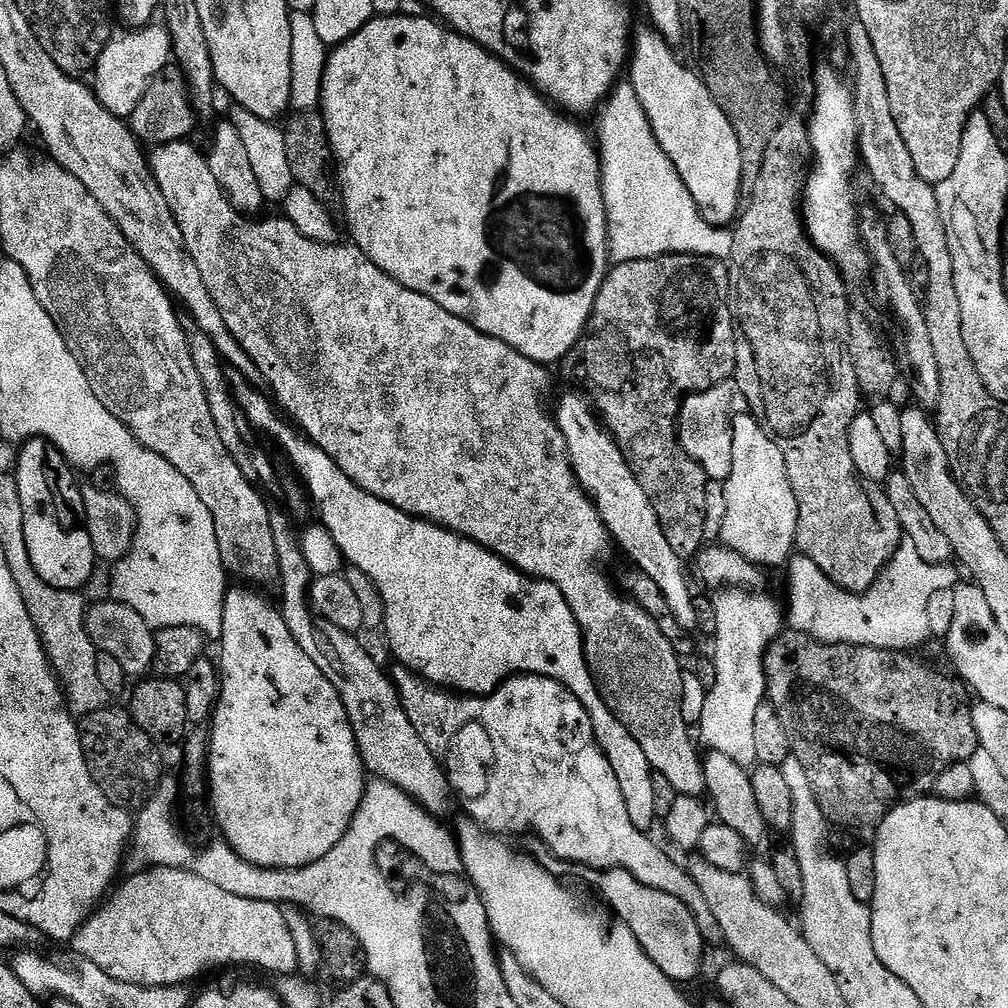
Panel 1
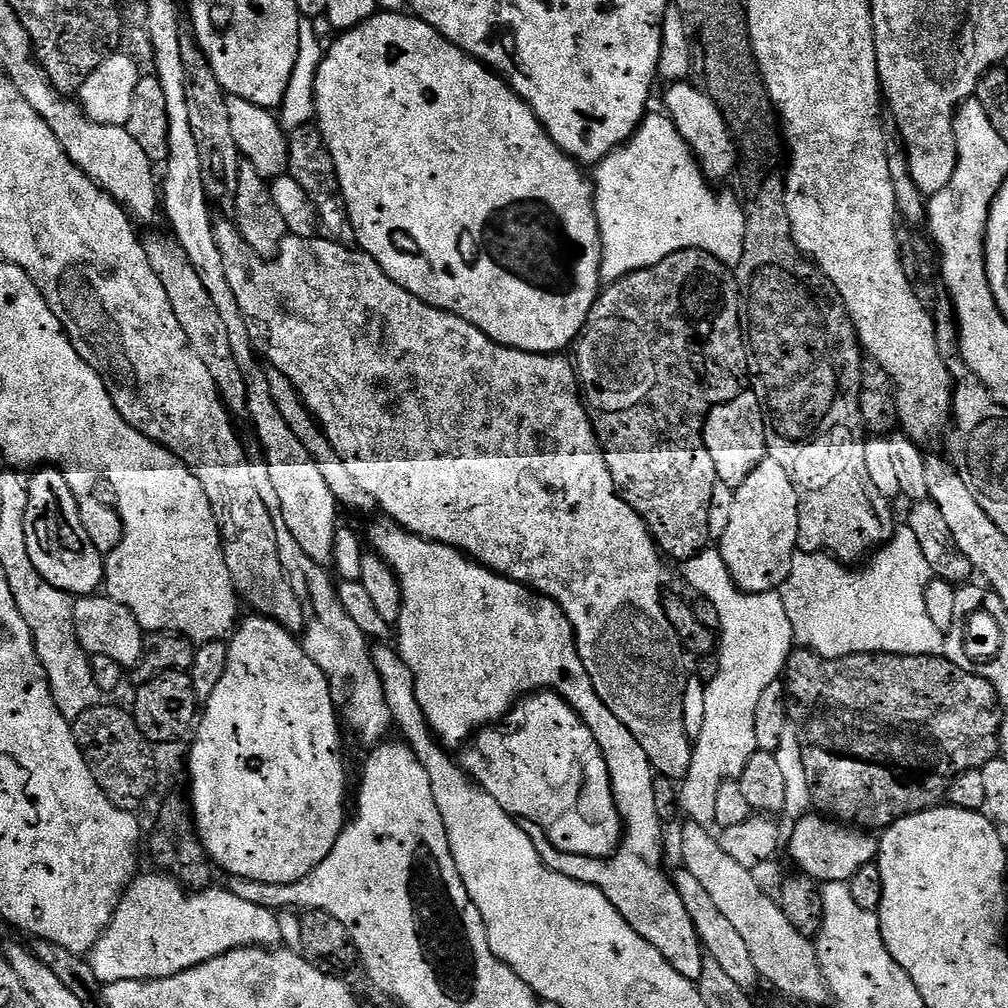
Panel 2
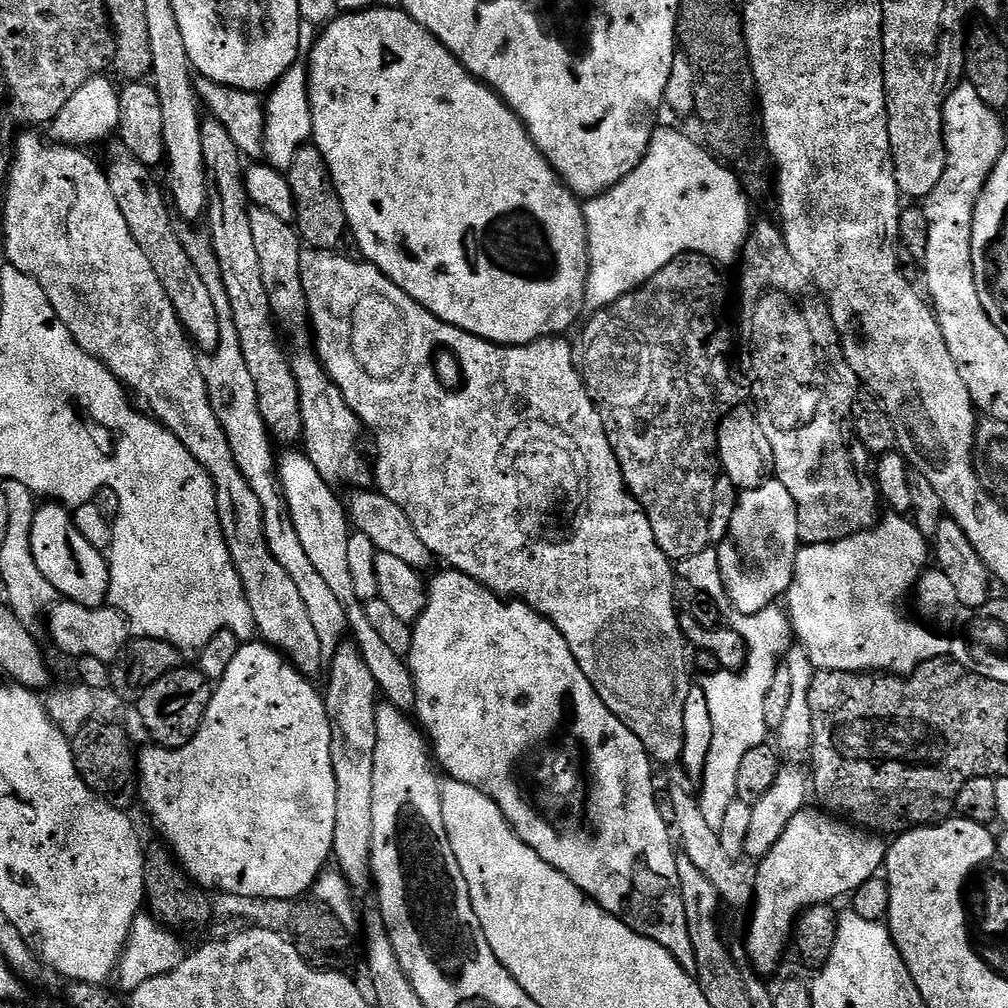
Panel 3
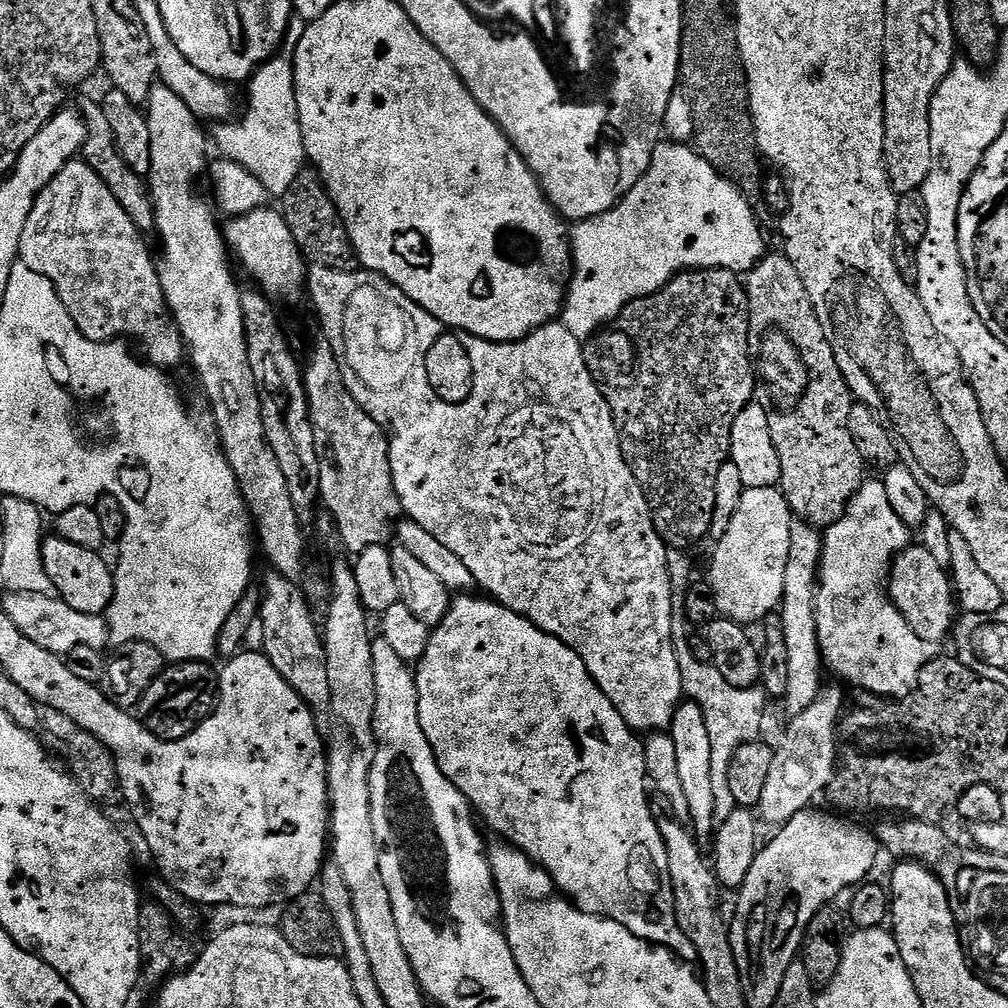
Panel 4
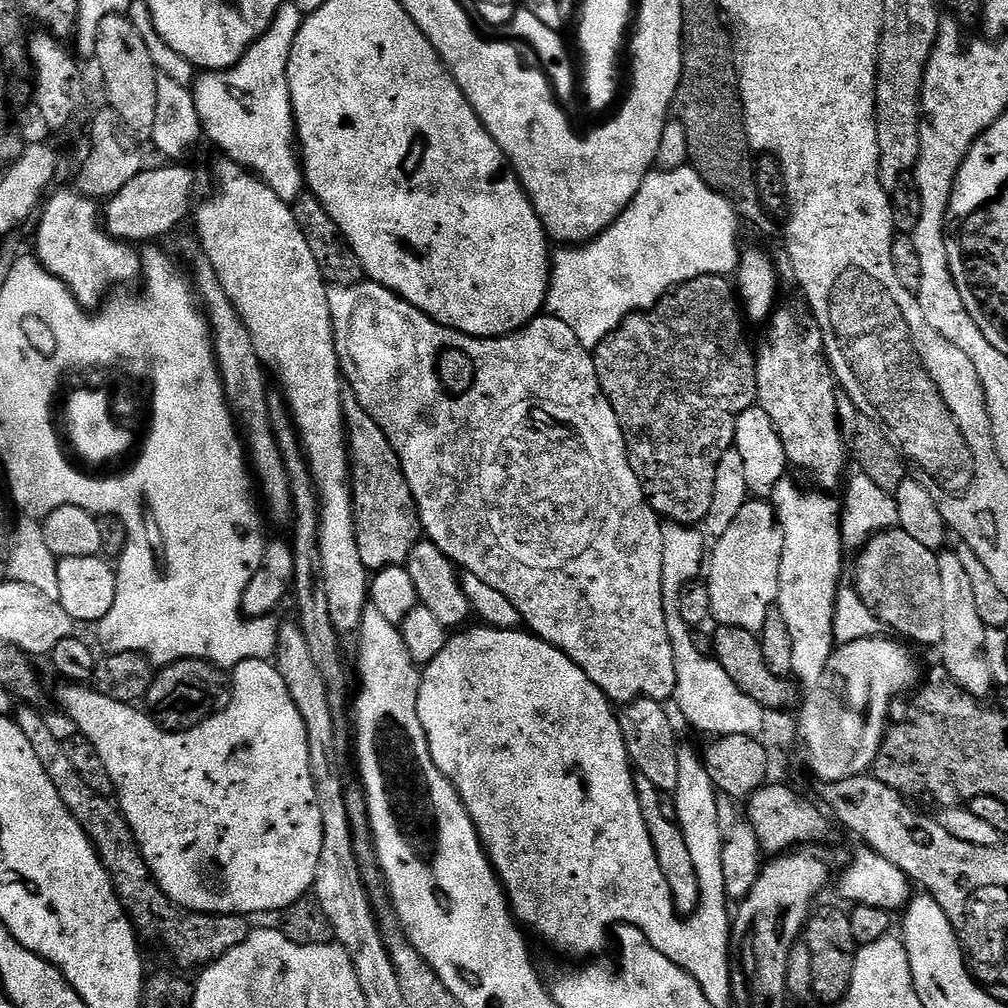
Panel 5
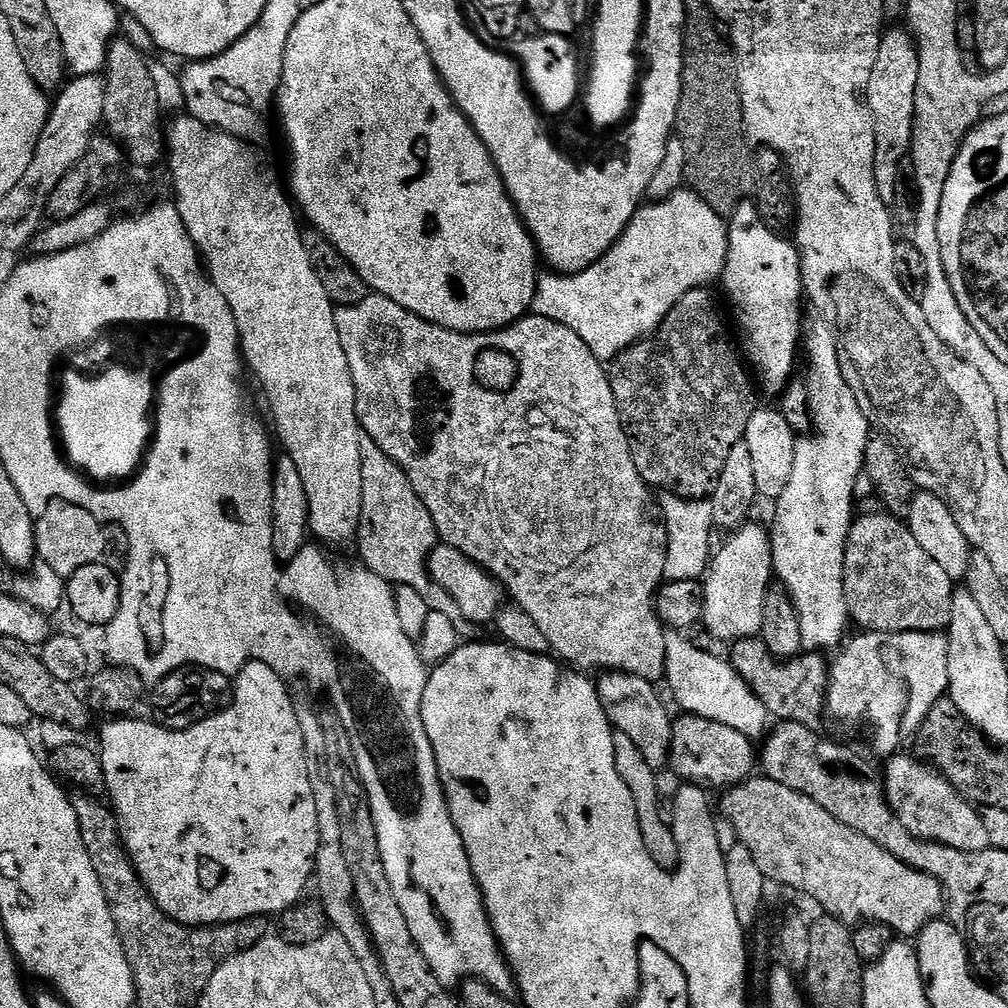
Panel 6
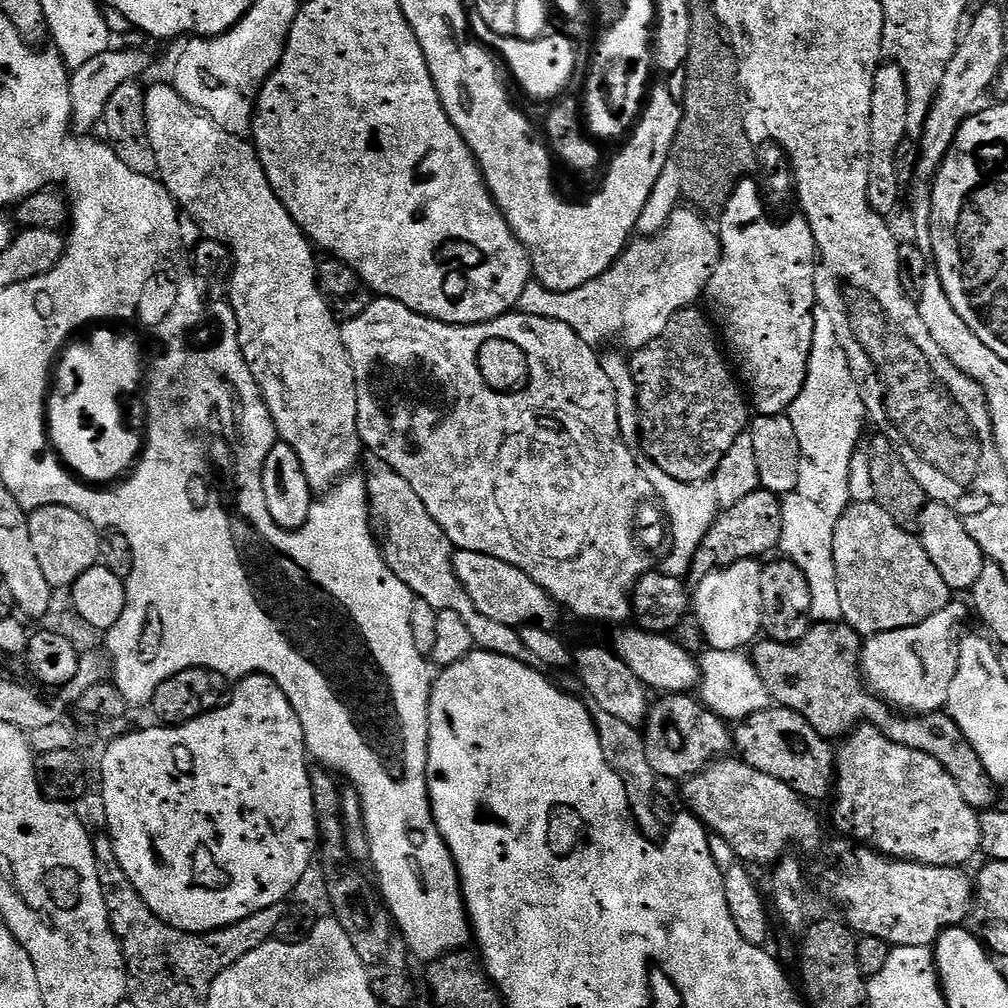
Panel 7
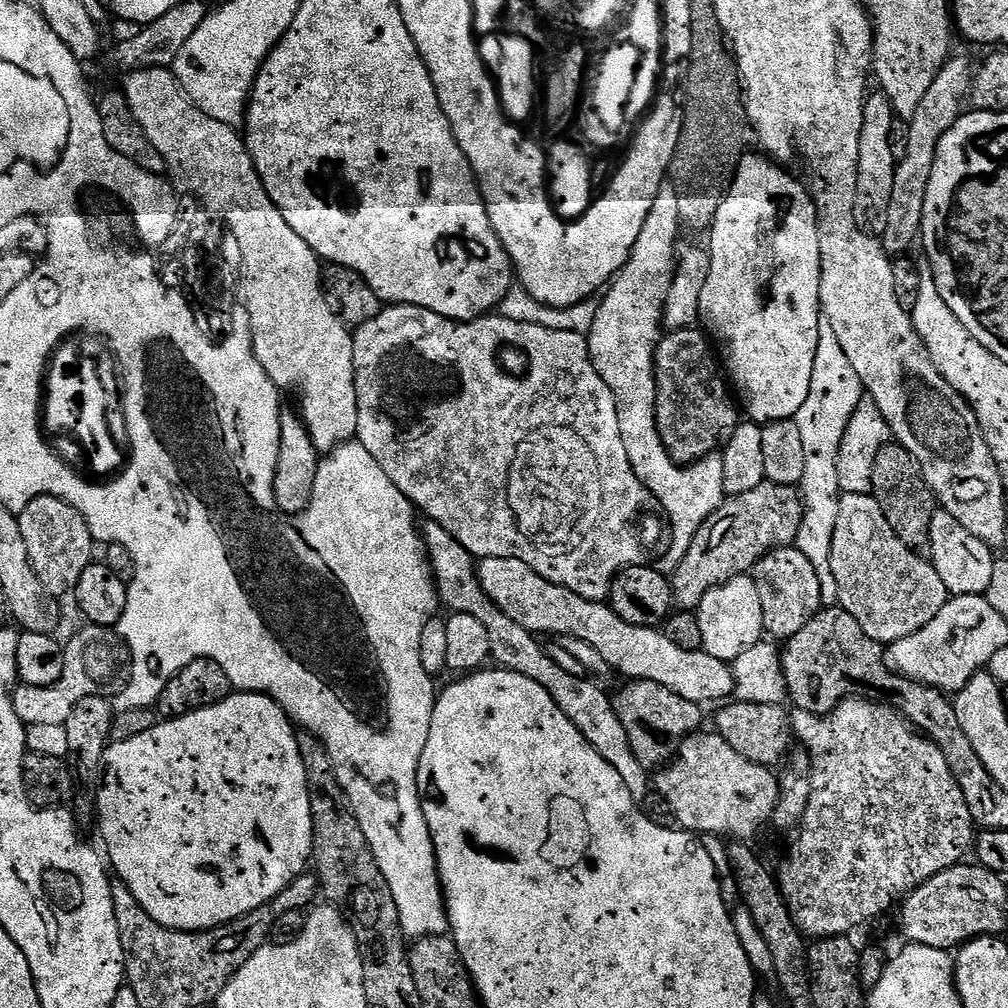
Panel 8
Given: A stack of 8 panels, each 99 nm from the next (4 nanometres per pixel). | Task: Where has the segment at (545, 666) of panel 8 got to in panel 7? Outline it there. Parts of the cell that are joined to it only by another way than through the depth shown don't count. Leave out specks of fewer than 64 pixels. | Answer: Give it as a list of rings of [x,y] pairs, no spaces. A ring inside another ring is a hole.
[[[372,454],[367,458],[370,516],[382,541],[384,561],[394,570],[394,574],[398,574],[398,578],[402,578],[402,582],[410,586],[412,595],[419,603],[430,605],[435,612],[450,610],[453,614],[460,615],[462,622],[466,622],[470,629],[473,645],[479,651],[502,654],[502,658],[514,658],[532,668],[540,668],[537,655],[530,654],[517,629],[502,622],[494,622],[494,618],[486,618],[486,614],[478,612],[474,602],[470,600],[470,594],[466,594],[462,582],[458,582],[458,574],[452,561],[454,549],[450,538],[446,538],[442,526],[438,526],[438,522],[430,518],[430,510],[422,506],[422,498],[414,494],[410,482],[406,482],[406,478],[402,478],[376,455]],[[596,708],[594,712],[596,729],[602,742],[602,754],[606,754],[606,762],[622,778],[622,786],[626,786],[626,798],[640,828],[641,834],[653,842],[663,841],[666,835],[666,824],[660,821],[656,813],[656,771],[650,766],[650,758],[646,754],[646,742],[643,731],[630,722],[622,722],[622,718],[614,718],[614,714],[606,714],[606,710]]]

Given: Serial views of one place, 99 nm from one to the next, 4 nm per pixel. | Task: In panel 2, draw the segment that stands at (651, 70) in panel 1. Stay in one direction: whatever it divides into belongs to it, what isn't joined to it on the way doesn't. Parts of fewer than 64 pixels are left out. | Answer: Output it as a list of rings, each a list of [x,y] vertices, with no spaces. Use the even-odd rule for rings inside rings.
[[[676,82],[669,88],[672,89],[665,94],[663,107],[667,115],[671,116],[678,134],[682,134],[682,138],[692,149],[692,155],[696,157],[701,172],[712,182],[726,179],[728,171],[731,168],[733,171],[734,168],[734,145],[718,106],[714,106],[712,99],[695,83]]]

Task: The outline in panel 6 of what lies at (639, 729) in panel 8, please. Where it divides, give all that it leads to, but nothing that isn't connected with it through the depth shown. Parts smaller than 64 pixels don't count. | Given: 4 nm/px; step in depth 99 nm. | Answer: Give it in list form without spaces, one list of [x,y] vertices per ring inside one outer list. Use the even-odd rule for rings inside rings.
[[[684,714],[672,726],[671,771],[681,776],[681,781],[697,785],[705,790],[727,789],[733,784],[741,784],[753,775],[752,767],[758,764],[757,745],[746,734],[722,726],[722,722],[707,720],[701,716]]]

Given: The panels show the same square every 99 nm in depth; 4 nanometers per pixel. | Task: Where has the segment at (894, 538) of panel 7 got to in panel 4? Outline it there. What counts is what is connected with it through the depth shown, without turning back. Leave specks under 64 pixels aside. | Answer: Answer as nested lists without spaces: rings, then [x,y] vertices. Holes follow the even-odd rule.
[[[909,546],[902,550],[892,561],[892,570],[888,574],[886,585],[888,596],[897,609],[910,622],[910,630],[918,634],[918,638],[926,638],[926,642],[940,644],[953,631],[958,620],[958,601],[952,586],[949,569],[938,566],[938,562],[930,555],[930,550],[923,546]]]

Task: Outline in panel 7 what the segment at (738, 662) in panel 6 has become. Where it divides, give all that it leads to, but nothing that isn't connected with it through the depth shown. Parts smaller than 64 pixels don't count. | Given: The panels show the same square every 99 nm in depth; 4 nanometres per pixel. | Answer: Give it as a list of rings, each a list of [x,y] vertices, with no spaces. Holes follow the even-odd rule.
[[[813,623],[801,640],[793,644],[780,644],[777,640],[761,639],[751,649],[752,664],[758,670],[766,690],[779,707],[789,708],[798,714],[818,734],[833,742],[840,742],[862,724],[874,726],[890,742],[922,750],[930,754],[962,790],[962,798],[977,810],[997,807],[996,785],[986,774],[982,758],[974,754],[974,746],[947,711],[927,714],[904,714],[893,709],[887,700],[873,692],[864,682],[860,671],[862,637],[848,624]]]

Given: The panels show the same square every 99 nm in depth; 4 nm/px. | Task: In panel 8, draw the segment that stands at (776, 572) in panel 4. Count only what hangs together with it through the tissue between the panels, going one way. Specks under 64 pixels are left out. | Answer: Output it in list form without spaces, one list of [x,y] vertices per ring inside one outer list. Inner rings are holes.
[[[748,574],[736,576],[709,590],[695,608],[694,615],[698,630],[701,631],[701,649],[725,662],[734,662],[739,656],[746,654],[746,650],[761,643],[765,635],[758,586]]]

